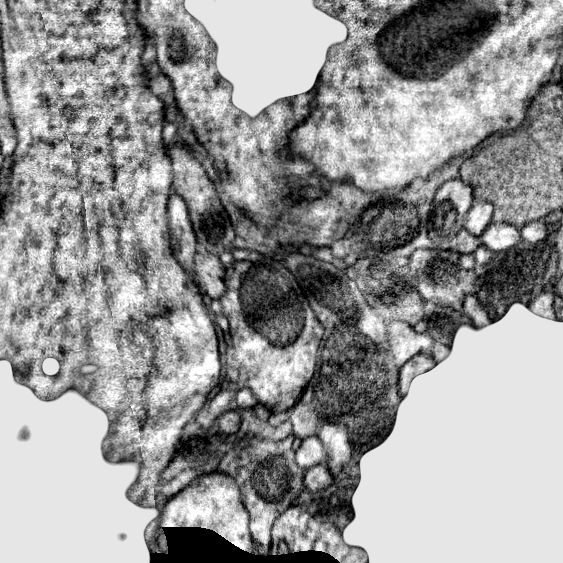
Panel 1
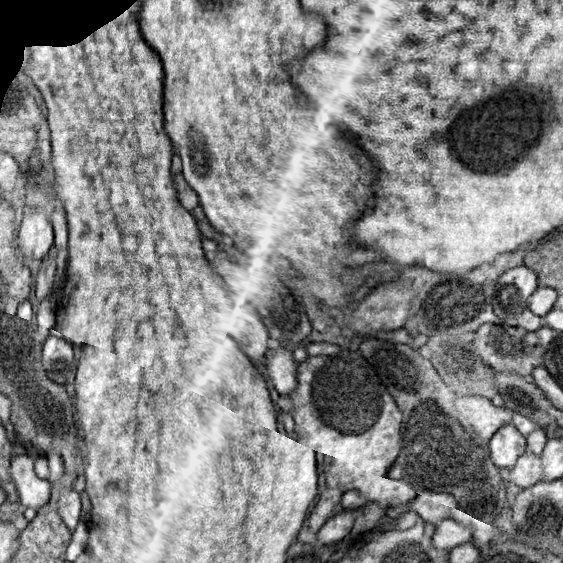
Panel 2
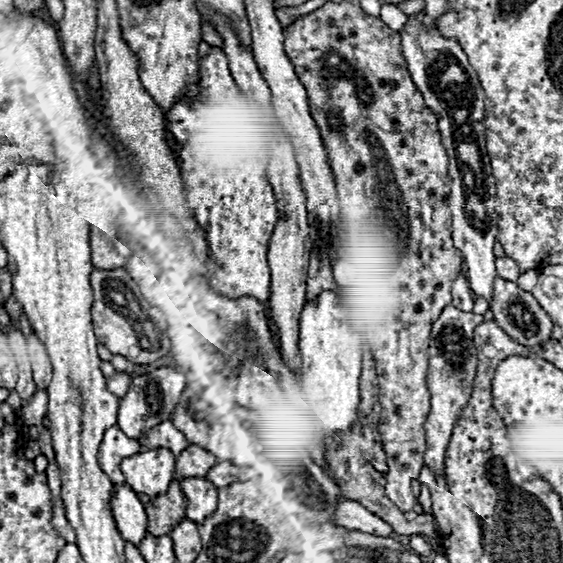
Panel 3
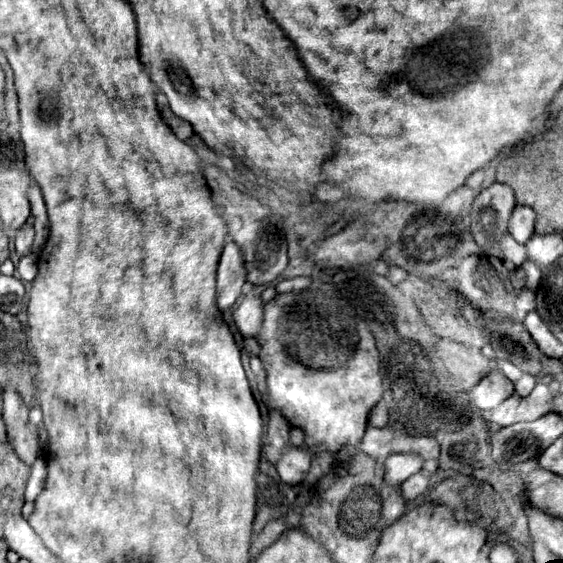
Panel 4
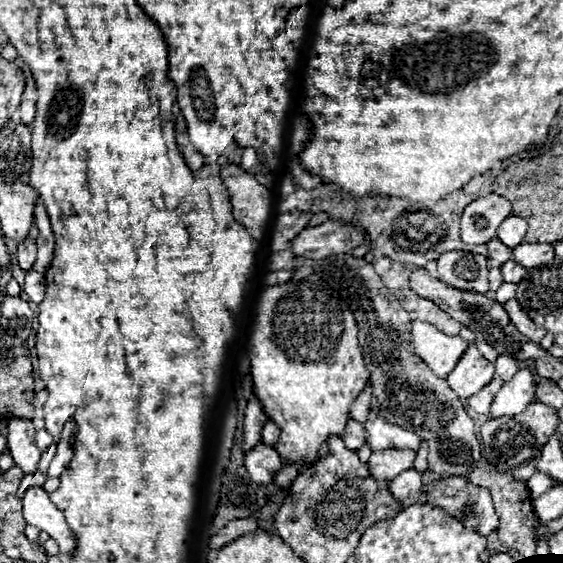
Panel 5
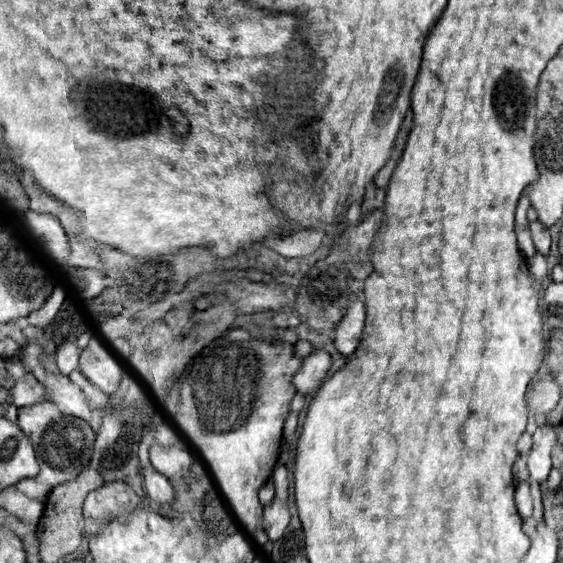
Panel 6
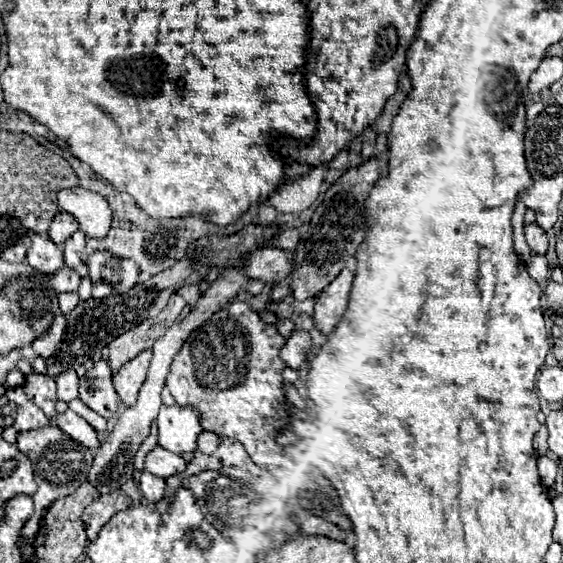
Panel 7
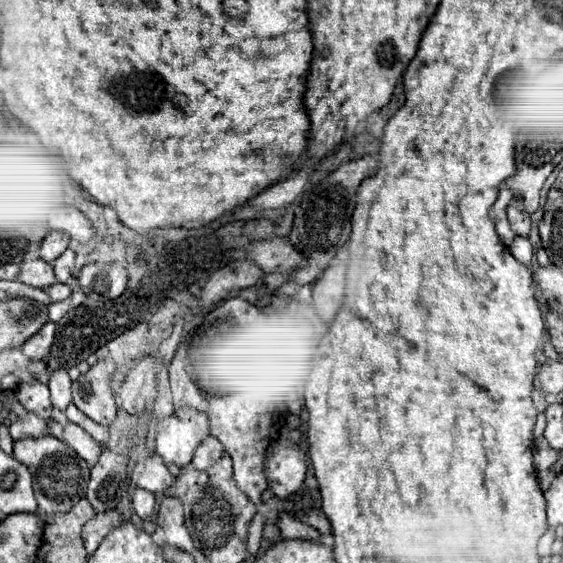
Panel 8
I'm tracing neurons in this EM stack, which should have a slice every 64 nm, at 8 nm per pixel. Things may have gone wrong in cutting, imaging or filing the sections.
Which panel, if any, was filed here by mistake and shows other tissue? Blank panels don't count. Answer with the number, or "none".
3

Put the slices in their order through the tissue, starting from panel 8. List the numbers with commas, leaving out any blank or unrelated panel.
8, 7, 6, 5, 4, 2, 1

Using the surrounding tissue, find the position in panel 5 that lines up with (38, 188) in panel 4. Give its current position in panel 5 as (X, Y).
(41, 200)

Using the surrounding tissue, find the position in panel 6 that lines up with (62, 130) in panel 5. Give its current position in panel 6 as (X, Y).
(509, 124)

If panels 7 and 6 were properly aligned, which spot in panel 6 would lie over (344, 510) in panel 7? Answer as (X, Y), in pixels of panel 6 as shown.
(306, 555)

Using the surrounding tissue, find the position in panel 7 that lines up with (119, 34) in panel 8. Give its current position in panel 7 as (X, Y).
(121, 23)

